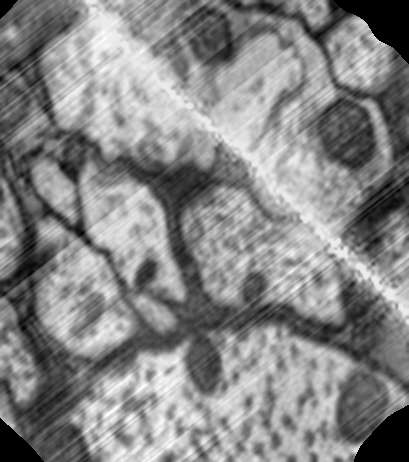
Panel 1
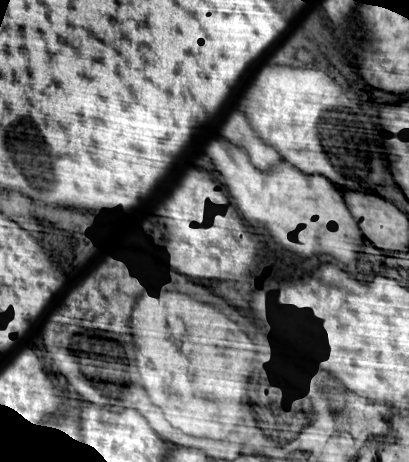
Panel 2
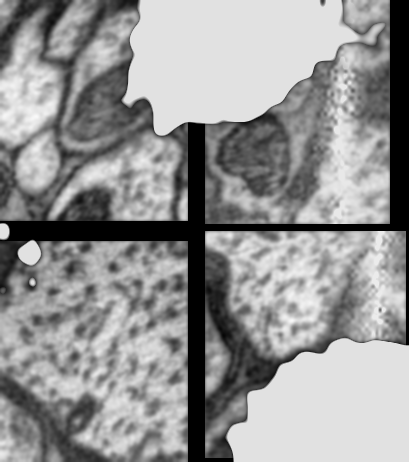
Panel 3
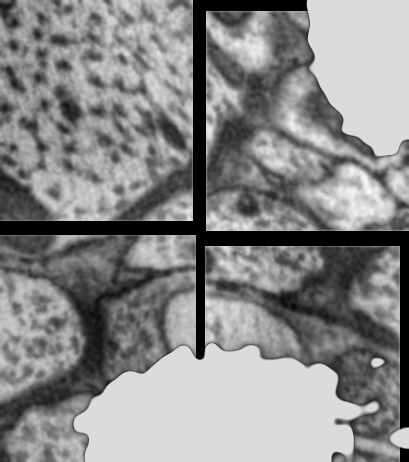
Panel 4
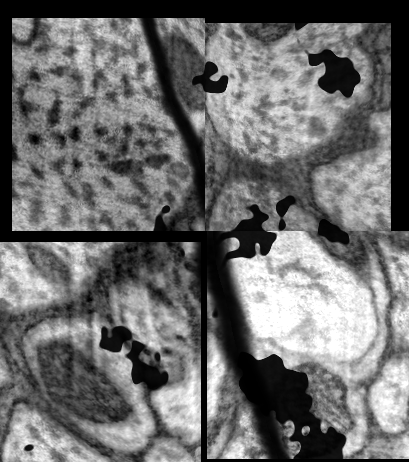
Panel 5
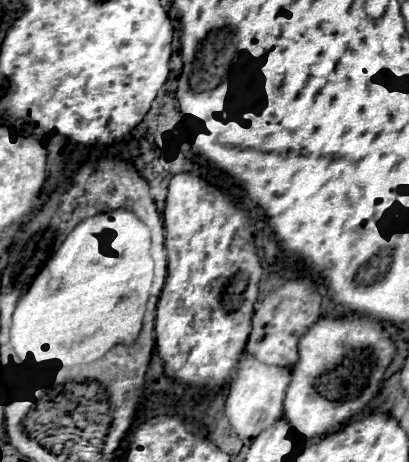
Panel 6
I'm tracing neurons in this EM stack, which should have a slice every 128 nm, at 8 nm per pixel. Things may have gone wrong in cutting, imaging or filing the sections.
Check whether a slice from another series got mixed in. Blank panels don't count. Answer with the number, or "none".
none

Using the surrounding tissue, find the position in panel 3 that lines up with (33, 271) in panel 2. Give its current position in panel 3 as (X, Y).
(311, 291)

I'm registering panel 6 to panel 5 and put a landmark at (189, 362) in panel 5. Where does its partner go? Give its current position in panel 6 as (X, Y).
(255, 348)

